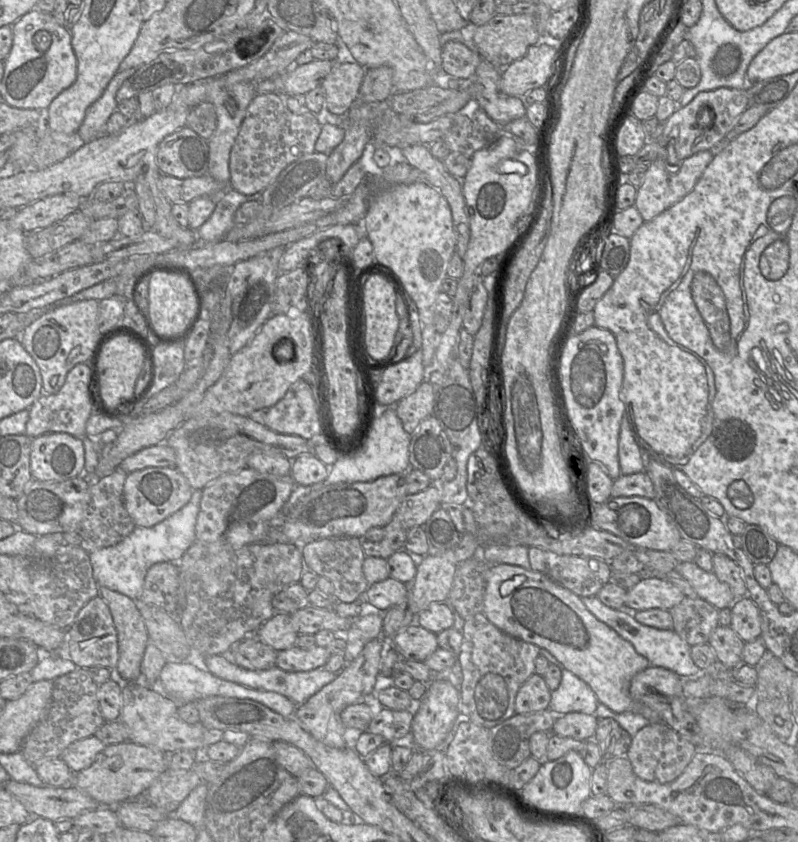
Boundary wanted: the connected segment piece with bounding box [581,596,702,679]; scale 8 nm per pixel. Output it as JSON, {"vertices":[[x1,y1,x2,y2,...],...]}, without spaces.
{"vertices":[[597,596,581,597,581,599,598,620,614,629,623,639,629,641,635,650,649,661,650,666,666,668,683,679,693,678,702,672,691,658,691,646,674,630,661,630,641,624,634,618,637,610,625,606,622,609,610,608]]}

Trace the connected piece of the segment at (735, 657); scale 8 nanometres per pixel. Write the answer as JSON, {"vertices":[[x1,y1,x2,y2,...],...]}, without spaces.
{"vertices":[[719,625,710,635,709,645,715,650,718,661,727,669,737,669,742,663,745,642,730,627]]}

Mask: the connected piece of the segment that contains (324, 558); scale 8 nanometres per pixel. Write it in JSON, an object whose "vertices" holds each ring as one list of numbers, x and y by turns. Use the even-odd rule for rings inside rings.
{"vertices":[[335,536,312,541,301,546,306,569,318,576,326,577,334,586,336,601,355,602,359,595,365,592,369,583,363,572,363,562,366,558,362,547,362,539,354,536]]}

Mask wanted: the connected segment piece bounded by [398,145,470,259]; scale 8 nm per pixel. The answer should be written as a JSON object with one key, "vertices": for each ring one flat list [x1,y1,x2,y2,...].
{"vertices":[[428,145,409,146,399,151,398,159,421,171,429,182,448,202,457,237,455,252,463,259,470,239,470,224,462,193,462,181,451,175,443,161,435,158]]}

